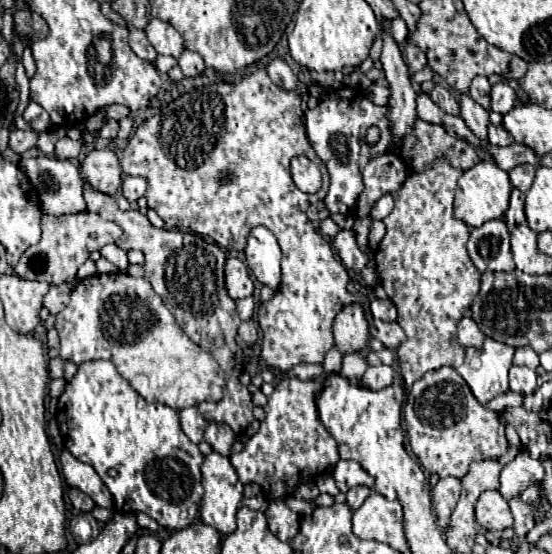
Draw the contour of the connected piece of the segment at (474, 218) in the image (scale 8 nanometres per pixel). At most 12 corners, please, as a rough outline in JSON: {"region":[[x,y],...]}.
{"region":[[481,161],[459,179],[453,215],[467,227],[501,219],[507,171]]}

